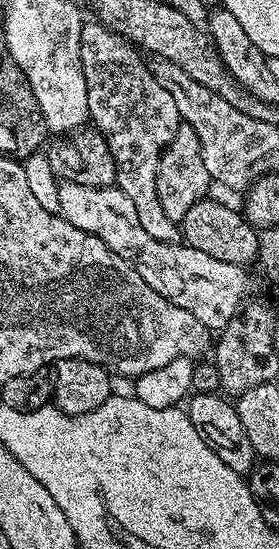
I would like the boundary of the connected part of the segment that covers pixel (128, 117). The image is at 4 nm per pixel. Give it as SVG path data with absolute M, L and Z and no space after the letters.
M92 21L84 23L80 38L90 121L105 136L116 165L125 168L125 174L119 175L115 182L132 201L141 228L155 240L178 245L182 229L166 215L157 197L156 182L163 152L183 122L177 104L153 76L148 61L143 60L144 55L134 43L104 23Z

